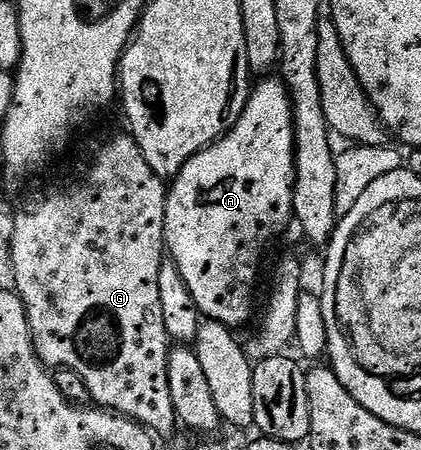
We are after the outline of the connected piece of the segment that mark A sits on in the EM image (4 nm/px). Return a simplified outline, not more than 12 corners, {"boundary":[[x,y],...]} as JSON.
{"boundary":[[280,78],[167,188],[165,247],[205,320],[253,316],[293,218]]}

